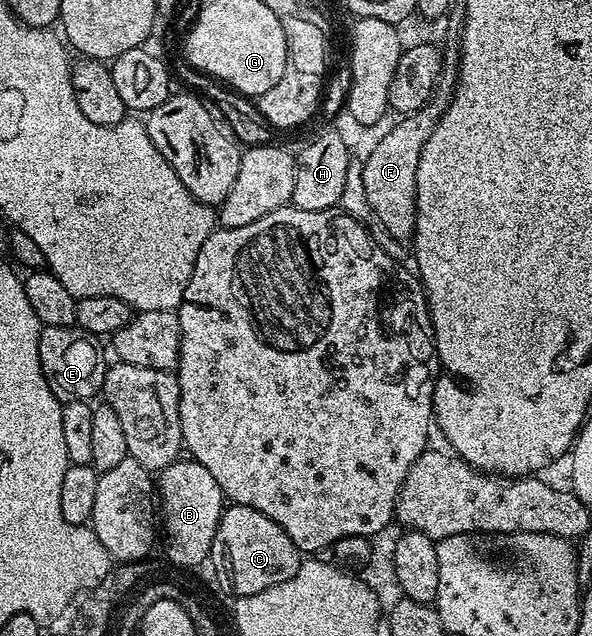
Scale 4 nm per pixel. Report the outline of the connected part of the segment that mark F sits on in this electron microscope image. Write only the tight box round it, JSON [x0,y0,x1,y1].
[361,102,444,241]

